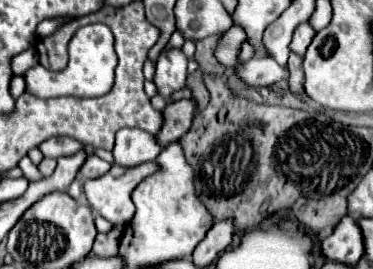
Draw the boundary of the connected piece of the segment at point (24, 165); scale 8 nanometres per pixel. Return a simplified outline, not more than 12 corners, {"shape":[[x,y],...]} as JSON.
{"shape":[[24,156],[18,166],[30,182],[42,180],[38,168]]}

